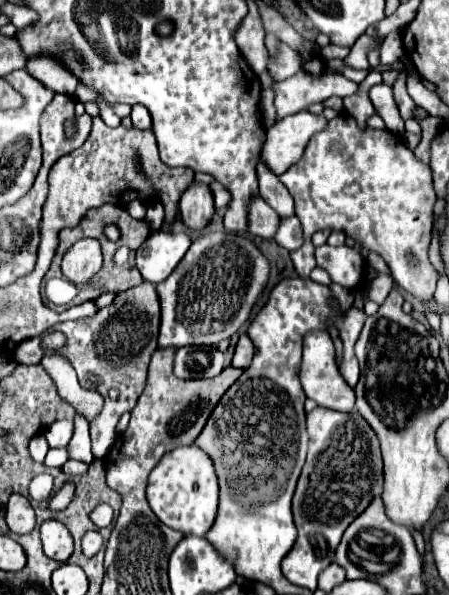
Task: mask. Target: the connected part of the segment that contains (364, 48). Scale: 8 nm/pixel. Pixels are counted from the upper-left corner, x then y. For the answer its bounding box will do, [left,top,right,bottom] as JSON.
[344,35,384,69]

